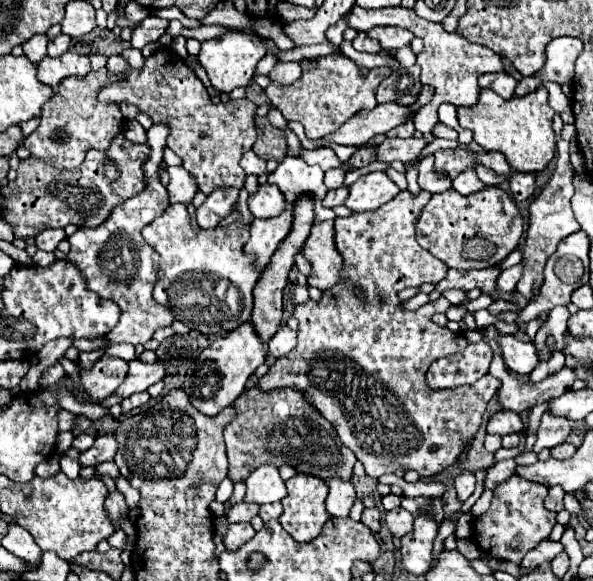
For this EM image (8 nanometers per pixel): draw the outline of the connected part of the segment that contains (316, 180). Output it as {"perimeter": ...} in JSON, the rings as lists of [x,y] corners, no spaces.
{"perimeter":[[[286,155],[284,161],[278,165],[278,169],[274,173],[268,175],[268,183],[276,185],[288,205],[294,203],[302,193],[310,193],[314,197],[314,213],[316,213],[316,221],[324,221],[324,219],[334,219],[334,211],[322,207],[322,199],[326,195],[326,187],[324,187],[324,171],[318,165],[308,165],[302,157],[294,157],[294,155]]]}

